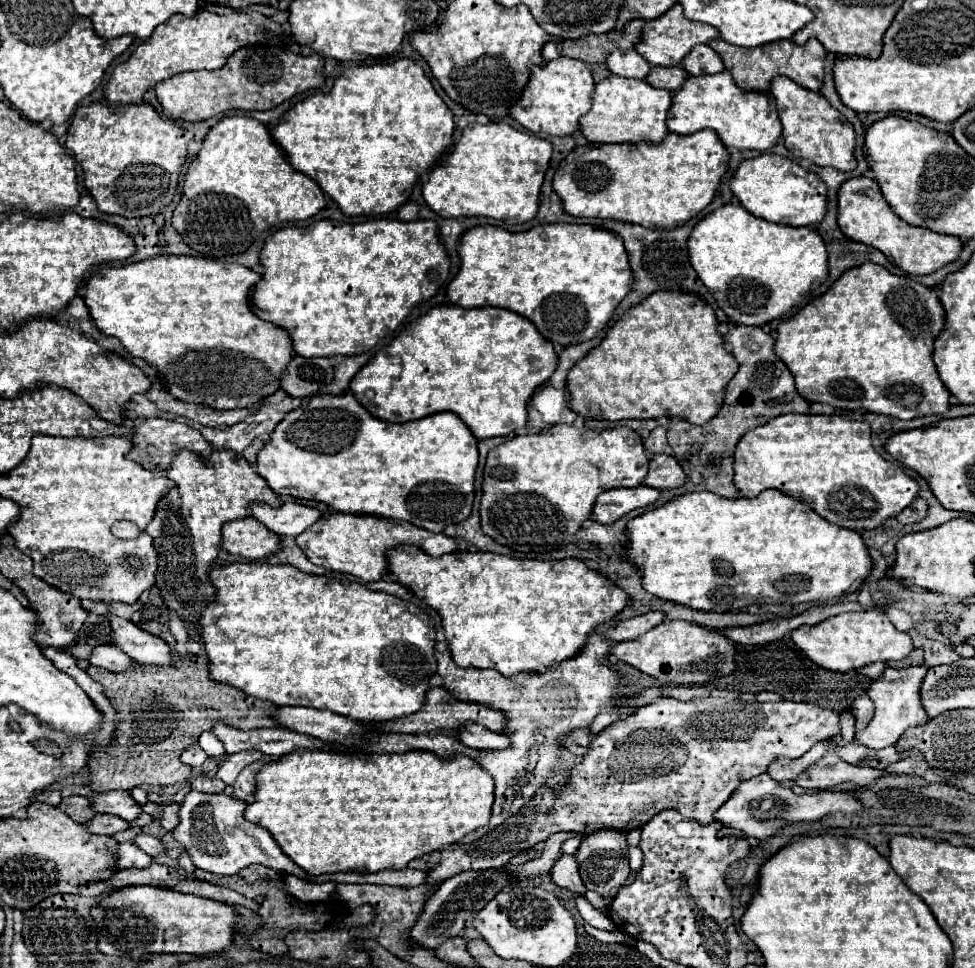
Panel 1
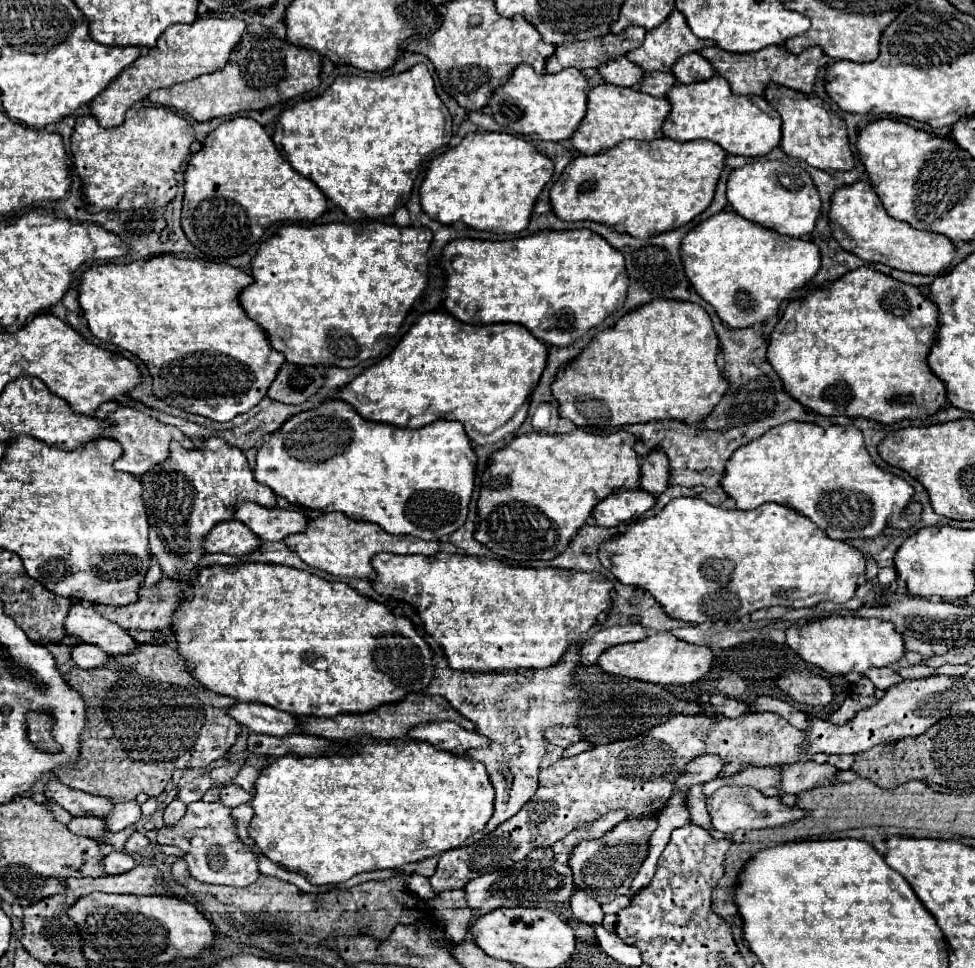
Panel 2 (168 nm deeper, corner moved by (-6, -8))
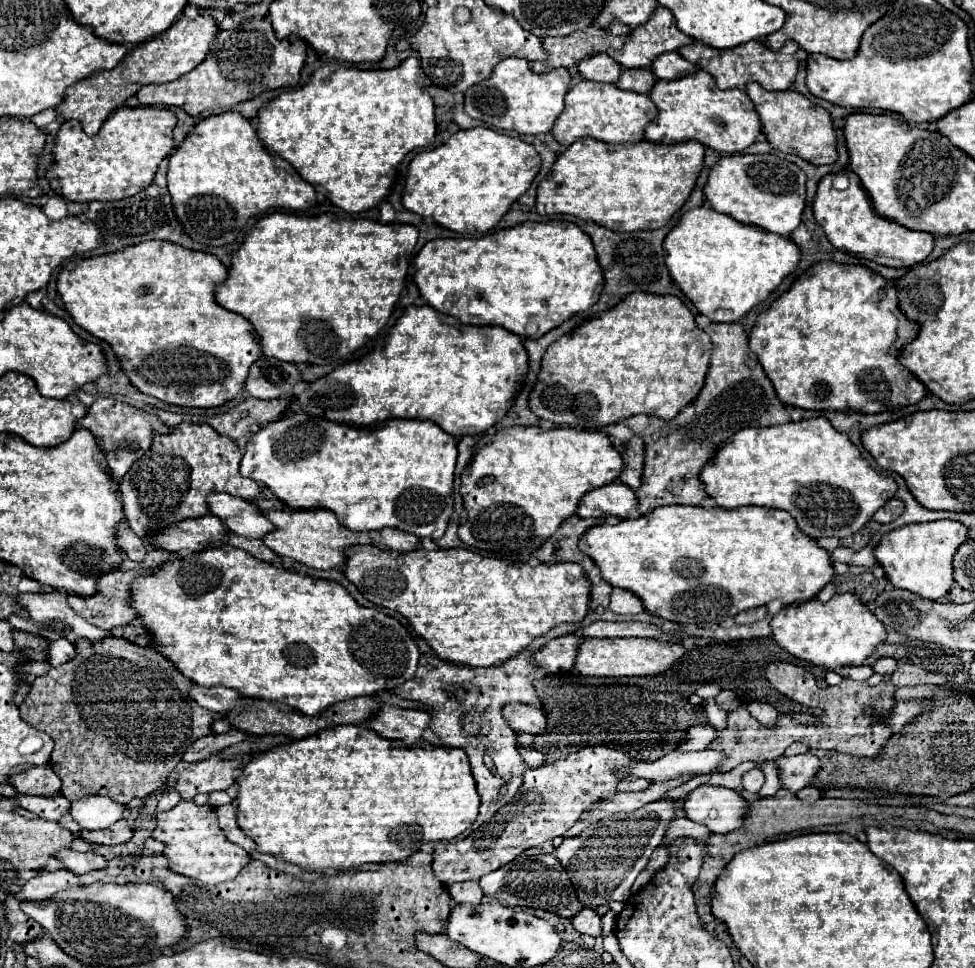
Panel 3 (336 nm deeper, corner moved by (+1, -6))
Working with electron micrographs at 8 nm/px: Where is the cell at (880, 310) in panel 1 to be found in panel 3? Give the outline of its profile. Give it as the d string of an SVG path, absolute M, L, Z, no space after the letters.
M820 262L810 266L788 292L776 298L766 312L756 318L748 334L748 346L770 378L776 396L804 410L842 410L876 414L894 406L918 404L926 396L924 384L912 376L900 362L898 352L908 344L918 328L904 318L896 302L896 288L866 266L840 262Z

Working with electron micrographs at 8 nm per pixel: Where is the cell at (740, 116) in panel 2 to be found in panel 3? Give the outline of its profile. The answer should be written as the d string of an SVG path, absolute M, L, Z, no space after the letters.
M696 70L694 74L676 80L656 80L648 96L658 108L656 118L644 128L644 140L652 144L696 140L708 148L714 148L716 152L736 154L754 144L756 136L762 132L760 118L748 94L740 88L720 90L712 76L704 70Z

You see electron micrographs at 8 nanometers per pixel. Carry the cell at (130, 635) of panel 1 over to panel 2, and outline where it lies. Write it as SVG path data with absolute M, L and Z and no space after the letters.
M73 604L71 614L65 620L67 634L79 636L83 642L97 644L107 654L127 654L139 648L139 644L115 622L109 622L93 606L87 604Z

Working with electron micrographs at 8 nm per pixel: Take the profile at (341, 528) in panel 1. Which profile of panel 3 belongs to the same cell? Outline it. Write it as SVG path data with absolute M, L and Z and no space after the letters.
M262 510L262 514L276 526L276 530L266 534L262 542L278 556L292 558L316 570L342 568L344 548L352 544L372 544L380 550L394 550L394 552L408 552L418 548L420 544L420 540L414 534L408 534L398 528L384 528L376 532L352 532L344 528L330 510Z

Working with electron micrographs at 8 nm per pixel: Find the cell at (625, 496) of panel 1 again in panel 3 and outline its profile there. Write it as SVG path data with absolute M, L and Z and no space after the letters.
M616 480L612 484L606 484L602 488L584 494L576 514L580 518L600 518L600 516L628 518L634 512L636 504L638 504L636 494Z

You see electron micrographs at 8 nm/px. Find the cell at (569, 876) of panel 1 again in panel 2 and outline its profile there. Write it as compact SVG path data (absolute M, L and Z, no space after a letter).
M575 888L571 900L571 910L573 910L573 916L585 924L601 924L603 920L603 910L601 910L601 904L595 902L589 894L585 894L581 888Z

